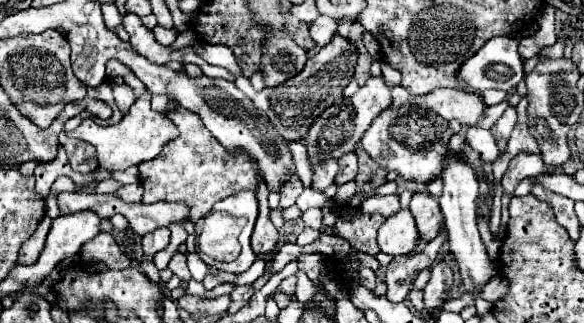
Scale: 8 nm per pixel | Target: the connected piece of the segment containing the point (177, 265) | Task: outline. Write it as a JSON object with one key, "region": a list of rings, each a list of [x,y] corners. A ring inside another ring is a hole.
{"region":[[[176,251],[169,261],[168,267],[173,270],[173,274],[175,276],[179,276],[181,278],[181,282],[183,282],[183,286],[191,280],[191,274],[189,274],[189,270],[187,270],[187,260],[186,256]]]}

